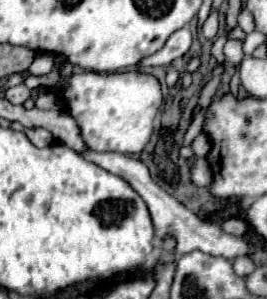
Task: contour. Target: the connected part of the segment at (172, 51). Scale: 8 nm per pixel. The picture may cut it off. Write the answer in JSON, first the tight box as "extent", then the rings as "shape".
{"extent":[141,26,191,66],"shape":[[[185,26],[181,30],[175,30],[165,42],[165,46],[159,52],[147,56],[141,64],[143,66],[167,66],[175,58],[181,58],[189,50],[189,46],[191,46],[191,30]]]}

